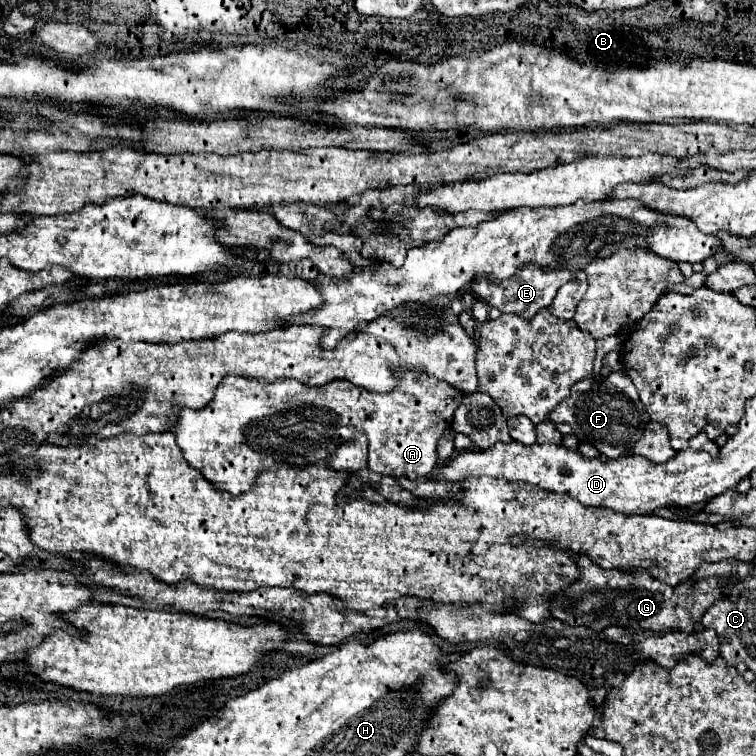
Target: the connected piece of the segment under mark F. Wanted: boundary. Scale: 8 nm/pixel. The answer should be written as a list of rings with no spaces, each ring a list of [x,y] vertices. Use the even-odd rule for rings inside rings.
[[[622,370],[612,372],[604,380],[584,378],[584,380],[576,382],[570,388],[570,396],[566,400],[562,400],[548,414],[548,418],[554,424],[562,424],[562,422],[570,424],[572,432],[580,440],[592,444],[600,454],[604,454],[612,460],[626,454],[626,450],[630,450],[630,446],[634,446],[634,442],[638,442],[638,438],[642,436],[646,422],[650,422],[630,376],[626,376],[626,372],[622,372]]]

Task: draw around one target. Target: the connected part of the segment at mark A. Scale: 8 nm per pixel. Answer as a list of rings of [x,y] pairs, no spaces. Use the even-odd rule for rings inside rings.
[[[402,368],[400,384],[388,392],[370,392],[362,386],[354,386],[350,382],[332,380],[324,386],[308,386],[298,382],[296,378],[280,378],[278,382],[266,384],[258,378],[234,376],[228,374],[216,388],[216,394],[208,406],[202,410],[182,410],[178,426],[174,434],[178,436],[178,446],[186,458],[186,462],[198,470],[208,482],[216,484],[218,490],[226,490],[230,494],[242,494],[250,490],[258,470],[270,470],[270,466],[306,466],[316,460],[326,460],[332,450],[336,450],[338,442],[354,436],[356,432],[366,434],[370,460],[368,468],[378,474],[406,476],[408,480],[426,478],[436,466],[436,442],[444,434],[446,428],[452,426],[454,410],[458,402],[462,402],[462,392],[454,390],[450,384],[438,380],[428,374],[418,374]],[[298,410],[322,410],[326,414],[326,434],[322,434],[322,442],[318,442],[318,450],[302,450],[302,458],[298,458],[298,438],[294,438],[294,430],[290,430],[290,418],[298,414]]]

